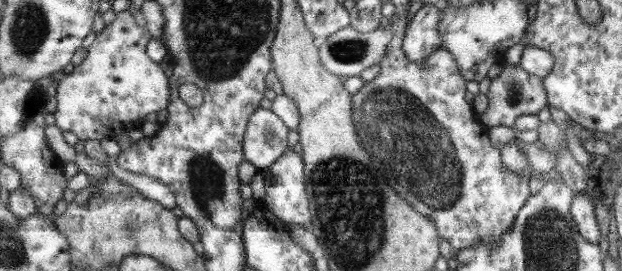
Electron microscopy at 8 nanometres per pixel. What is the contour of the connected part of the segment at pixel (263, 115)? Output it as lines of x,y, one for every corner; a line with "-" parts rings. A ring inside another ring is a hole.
257,108
246,128
245,160
257,170
268,169
288,150
289,129
270,109

